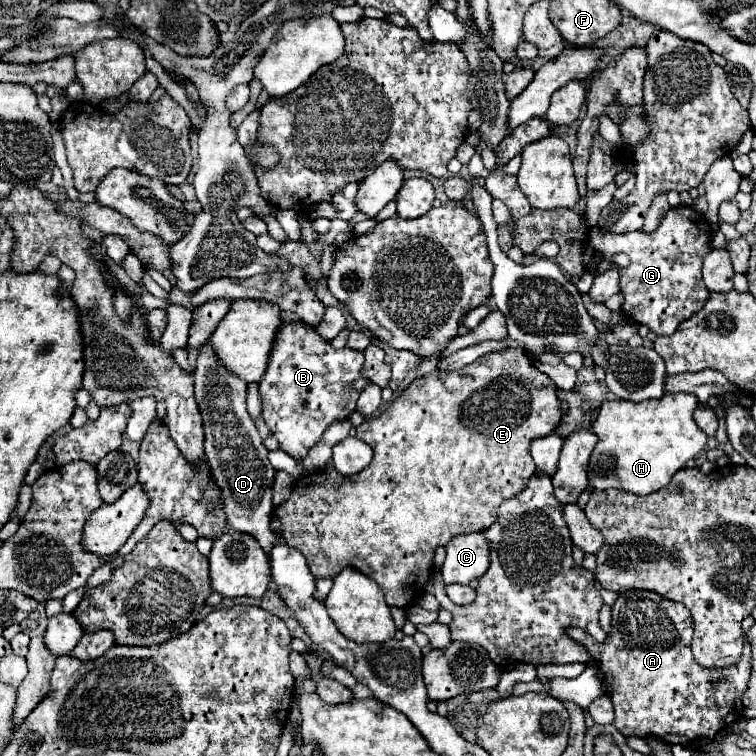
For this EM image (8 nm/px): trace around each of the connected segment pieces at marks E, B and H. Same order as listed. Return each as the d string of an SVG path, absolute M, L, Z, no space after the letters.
M510 348L508 352L502 354L488 354L486 358L480 358L478 362L464 366L460 372L456 370L454 374L430 372L428 376L414 380L382 414L356 428L356 437L366 442L368 446L372 446L374 450L374 458L368 468L364 468L354 476L342 476L335 470L308 472L304 474L304 478L296 482L292 496L276 508L276 516L282 522L282 536L286 544L298 548L306 556L308 568L314 574L314 578L334 578L340 574L340 570L344 570L344 566L352 566L354 570L370 576L382 588L388 606L396 606L396 608L412 606L412 602L418 602L420 596L424 594L424 584L430 578L434 566L434 550L438 546L446 546L446 542L454 538L454 534L482 532L496 522L500 504L506 498L522 492L530 474L534 474L536 470L534 460L530 458L530 440L554 432L560 418L562 418L562 408L560 408L560 400L556 398L556 384L546 374L542 374L520 350Z
M302 322L282 326L274 354L270 354L270 366L260 382L260 398L262 418L288 456L302 460L332 422L350 418L360 390L368 384L362 378L362 364L364 352L334 350Z
M686 392L666 394L666 398L660 398L658 402L602 402L592 426L592 432L598 436L598 444L590 456L590 486L594 490L618 488L640 496L666 486L670 478L706 446L708 436L702 434L692 418L696 404L698 398Z

